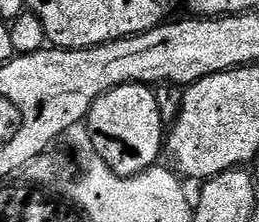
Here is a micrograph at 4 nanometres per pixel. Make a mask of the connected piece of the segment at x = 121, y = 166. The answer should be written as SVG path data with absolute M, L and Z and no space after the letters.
M120 85L107 91L89 108L87 132L99 160L107 163L115 175L134 177L158 164L167 125L161 120L157 94L150 86Z

